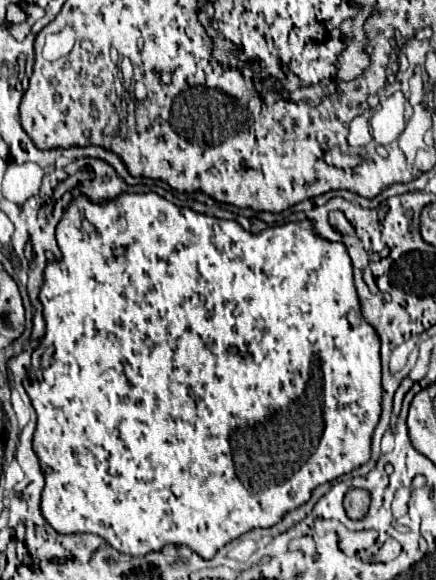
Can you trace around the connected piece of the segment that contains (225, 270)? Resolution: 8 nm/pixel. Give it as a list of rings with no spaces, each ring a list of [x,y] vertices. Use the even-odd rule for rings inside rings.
[[[148,192],[148,194],[122,194],[118,196],[114,202],[108,204],[92,204],[88,198],[80,196],[76,198],[68,210],[64,212],[64,218],[60,220],[58,228],[56,228],[56,240],[58,246],[62,248],[62,260],[50,260],[46,270],[44,270],[44,284],[40,288],[40,300],[44,304],[44,320],[46,320],[46,336],[42,338],[40,346],[34,350],[32,354],[32,366],[30,366],[30,378],[24,380],[24,388],[32,400],[32,406],[38,414],[38,424],[36,424],[36,432],[34,432],[34,450],[40,458],[40,466],[42,472],[46,476],[46,486],[42,492],[42,516],[48,520],[48,524],[60,532],[60,534],[74,534],[74,532],[90,532],[90,534],[98,534],[102,536],[110,546],[114,546],[116,550],[124,552],[124,554],[132,554],[132,556],[144,556],[152,550],[160,550],[166,544],[184,544],[188,548],[192,548],[194,552],[198,552],[202,558],[212,558],[222,546],[226,546],[228,542],[236,540],[238,536],[242,536],[244,532],[252,530],[252,528],[266,528],[266,526],[274,526],[288,510],[298,508],[300,504],[308,502],[312,490],[324,482],[336,480],[338,476],[352,472],[354,468],[366,464],[370,460],[370,442],[372,442],[372,432],[378,424],[382,411],[382,368],[380,358],[380,340],[376,336],[376,332],[372,330],[372,326],[362,318],[360,314],[360,302],[356,296],[356,286],[352,280],[352,264],[350,264],[350,256],[344,248],[342,242],[326,242],[320,236],[316,236],[312,232],[310,222],[294,222],[294,224],[284,224],[284,226],[274,226],[268,228],[260,234],[250,234],[246,232],[238,222],[234,220],[218,220],[206,214],[198,214],[192,212],[190,208],[178,208],[176,204],[164,200],[162,196]],[[82,216],[84,220],[88,220],[94,230],[92,236],[88,236],[88,232],[82,230]]]

